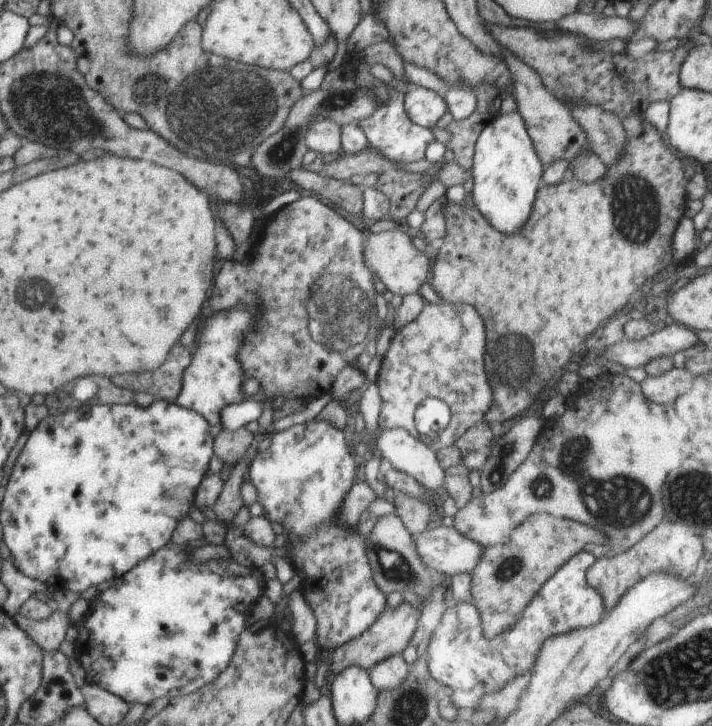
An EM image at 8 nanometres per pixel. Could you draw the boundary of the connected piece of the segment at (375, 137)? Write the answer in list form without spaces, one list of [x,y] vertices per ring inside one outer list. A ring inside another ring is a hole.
[[[402,91],[389,92],[386,102],[376,99],[375,111],[369,117],[356,121],[356,124],[366,135],[371,148],[377,148],[388,160],[393,162],[412,164],[412,162],[425,158],[426,148],[428,148],[428,144],[435,141],[435,137],[432,135],[431,129],[418,126],[408,118],[404,101],[405,93]]]

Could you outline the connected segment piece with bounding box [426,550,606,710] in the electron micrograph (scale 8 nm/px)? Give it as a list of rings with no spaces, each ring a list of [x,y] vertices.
[[[586,550],[566,561],[534,595],[516,624],[496,638],[486,638],[482,614],[474,603],[447,604],[430,636],[426,655],[430,674],[440,685],[452,688],[451,704],[456,709],[478,709],[486,694],[500,692],[518,674],[531,673],[546,639],[586,629],[604,618],[603,596],[587,581],[587,570],[595,562]]]

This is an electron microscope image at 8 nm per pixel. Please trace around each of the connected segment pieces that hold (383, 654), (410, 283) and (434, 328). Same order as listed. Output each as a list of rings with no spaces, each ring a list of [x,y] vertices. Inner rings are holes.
[[[404,602],[397,610],[390,611],[385,609],[376,622],[368,630],[365,630],[358,638],[350,641],[344,646],[336,648],[332,656],[332,664],[327,675],[336,676],[339,672],[350,667],[358,667],[370,672],[373,666],[376,666],[384,659],[401,654],[409,645],[412,634],[418,627],[418,616],[421,612]]]
[[[401,229],[370,233],[365,241],[363,255],[366,266],[392,294],[404,296],[418,293],[420,286],[430,281],[431,253],[422,254],[418,251],[412,239]]]
[[[442,301],[439,304],[434,304],[426,302],[423,306],[422,312],[418,315],[418,318],[415,318],[412,322],[409,322],[405,327],[402,327],[399,331],[398,340],[392,340],[390,343],[389,349],[384,355],[378,376],[377,376],[377,387],[381,396],[381,411],[378,417],[379,428],[381,429],[395,429],[403,428],[407,430],[412,436],[415,436],[417,439],[420,439],[422,442],[425,442],[432,450],[436,452],[446,446],[454,445],[456,440],[460,438],[469,428],[476,426],[484,422],[485,414],[490,408],[491,402],[493,401],[493,394],[491,387],[488,386],[488,380],[486,380],[486,372],[484,372],[484,324],[482,324],[482,318],[478,316],[478,312],[468,306],[468,304],[454,304],[446,301]],[[427,398],[437,398],[443,400],[450,409],[451,419],[448,423],[448,426],[438,435],[432,438],[431,436],[422,436],[416,428],[415,425],[415,412],[416,409],[425,401]]]

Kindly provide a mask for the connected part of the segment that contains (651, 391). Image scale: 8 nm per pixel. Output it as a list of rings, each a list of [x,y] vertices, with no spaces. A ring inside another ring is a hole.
[[[676,368],[657,377],[647,377],[641,382],[641,389],[652,402],[661,405],[674,404],[676,398],[692,386],[694,377],[686,368]]]

